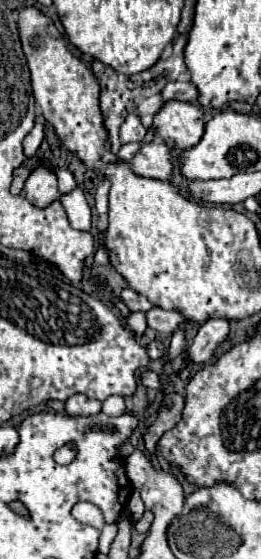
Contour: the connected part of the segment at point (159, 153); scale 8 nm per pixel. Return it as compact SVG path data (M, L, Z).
M151 141L145 143L135 157L131 159L131 167L137 175L141 177L151 177L151 179L165 179L169 181L173 177L173 161L171 161L171 151L165 143L161 141Z

